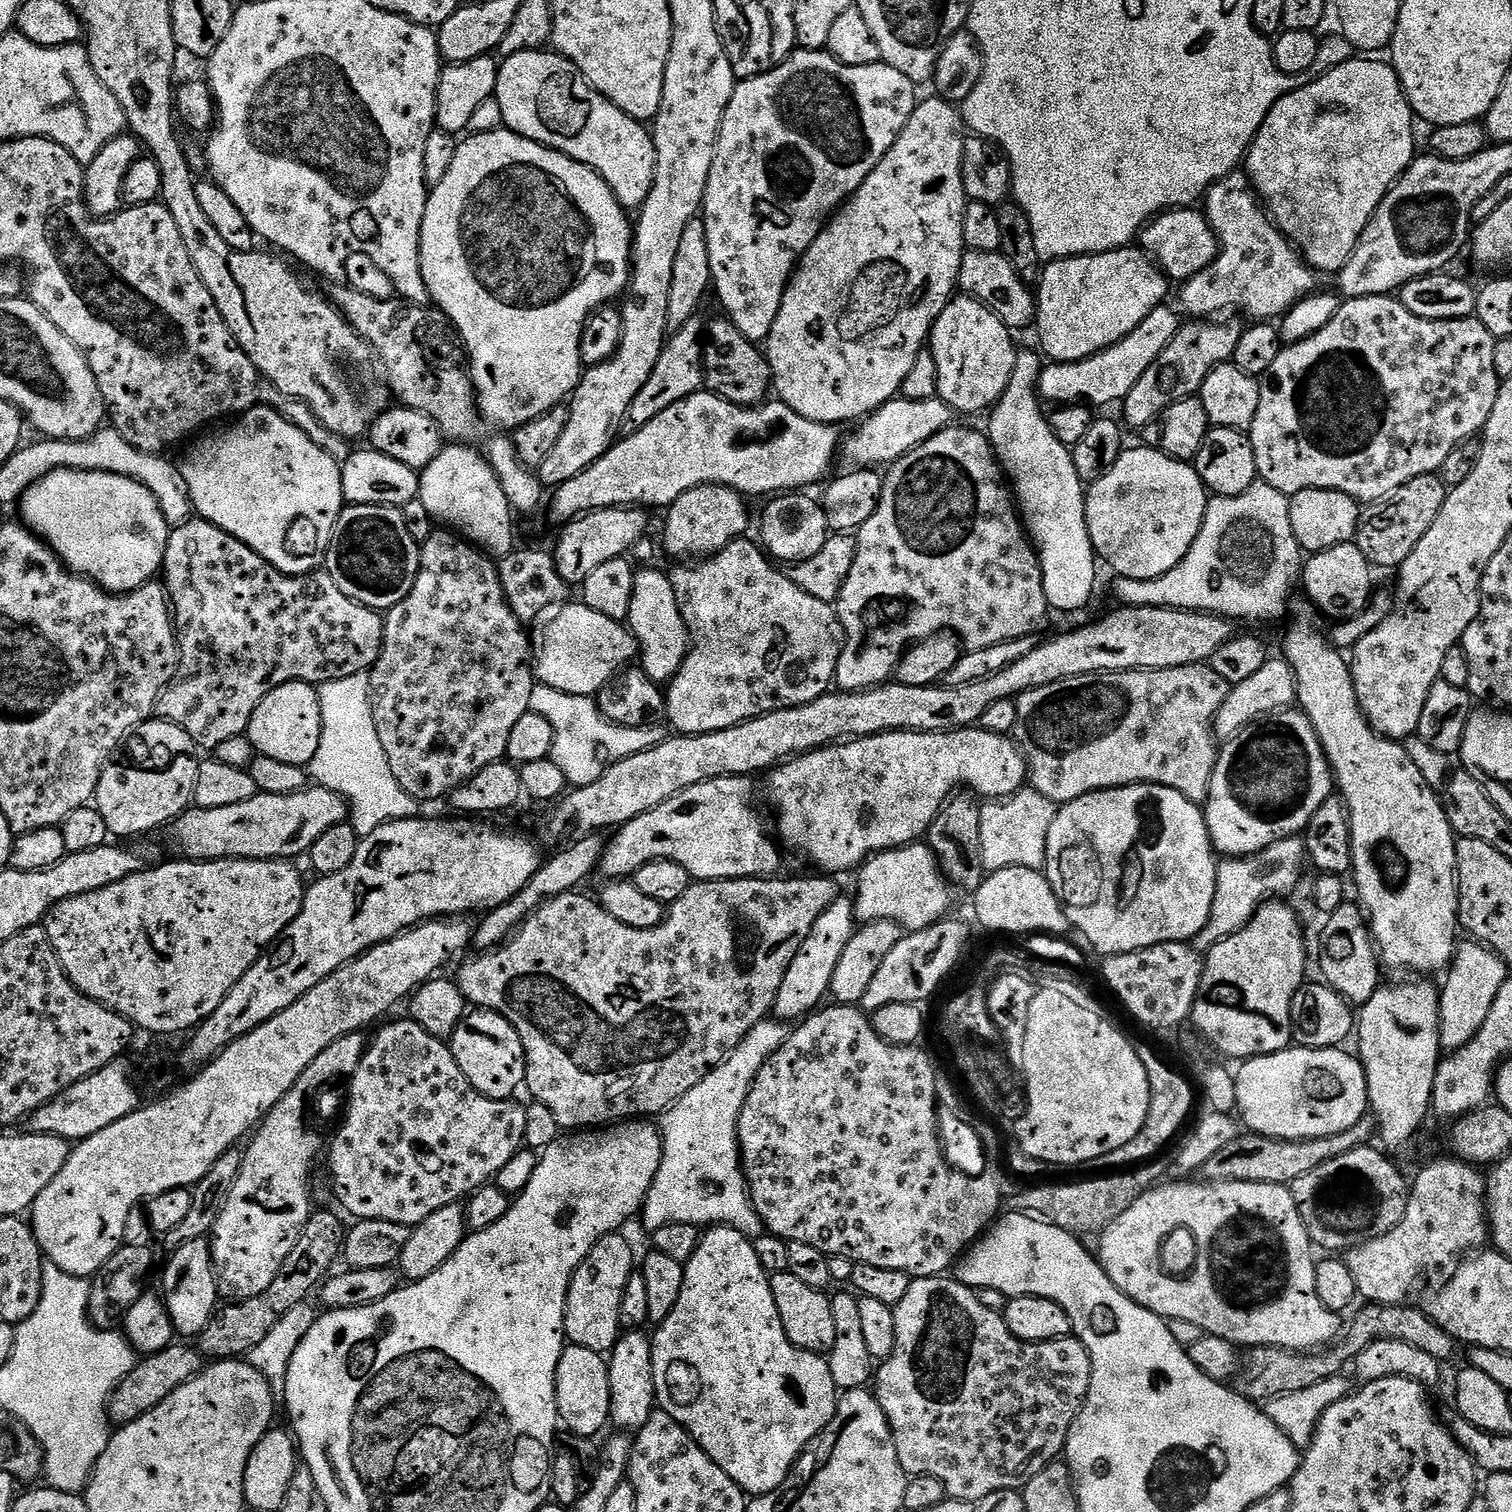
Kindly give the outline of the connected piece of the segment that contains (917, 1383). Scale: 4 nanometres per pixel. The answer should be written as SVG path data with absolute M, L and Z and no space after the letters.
M947 1275L913 1279L912 1285L906 1290L906 1298L894 1305L894 1350L890 1358L883 1361L874 1372L874 1395L886 1414L888 1425L892 1428L892 1437L898 1450L898 1462L902 1462L902 1470L907 1472L909 1477L938 1478L938 1482L944 1484L951 1499L973 1502L985 1500L995 1492L1023 1489L1024 1485L1030 1482L1030 1478L1034 1478L1034 1474L1038 1474L1063 1453L1064 1445L1068 1442L1070 1426L1088 1396L1088 1387L1092 1381L1092 1359L1084 1343L1076 1339L1075 1335L1041 1344L1025 1344L1008 1332L1003 1315L997 1309L995 1312L994 1309L987 1308L976 1296L979 1295L973 1289Z

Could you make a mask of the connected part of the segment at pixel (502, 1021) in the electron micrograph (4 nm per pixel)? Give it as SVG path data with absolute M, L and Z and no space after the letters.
M487 1010L469 1011L461 1020L460 1025L456 1027L456 1031L452 1033L450 1047L462 1074L466 1074L472 1088L481 1092L483 1096L488 1096L492 1100L507 1100L515 1097L517 1095L515 1092L525 1083L528 1062L524 1058L522 1038L518 1034L518 1030L514 1030L514 1026L505 1016Z

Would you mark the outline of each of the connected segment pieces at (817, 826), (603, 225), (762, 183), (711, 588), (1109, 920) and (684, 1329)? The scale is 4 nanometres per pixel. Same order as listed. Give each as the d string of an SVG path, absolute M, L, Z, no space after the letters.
M980 726L958 728L955 732L883 732L794 756L776 765L767 777L768 796L780 811L779 839L813 860L824 874L848 872L860 863L861 867L877 852L915 844L953 795L956 789L952 788L960 783L969 784L977 797L988 796L984 798L992 802L1015 796L1025 787L1028 763L1019 747L1009 737L1008 740L996 732L983 732Z
M503 126L495 128L492 132L465 135L457 143L454 162L450 162L446 178L442 178L442 182L438 182L438 186L428 194L428 205L420 235L420 269L424 284L428 287L431 303L460 333L463 347L470 357L470 375L476 388L479 415L483 419L485 416L490 423L497 424L500 427L497 429L521 428L531 420L537 420L551 408L563 405L575 393L582 375L580 339L584 333L584 326L591 320L593 312L616 302L612 300L619 301L625 295L632 275L634 224L630 216L628 220L628 216L629 213L617 202L610 186L590 166L571 160L566 154L547 148L546 145L534 142L530 138L522 138Z
M796 50L777 68L771 68L761 76L749 80L741 80L736 85L730 98L730 106L726 106L726 114L722 118L722 126L716 143L714 166L710 166L710 182L706 182L702 219L706 226L706 246L710 246L710 270L712 271L712 288L714 296L720 299L724 307L723 315L731 320L732 325L753 342L767 341L770 330L774 326L774 318L778 318L778 310L782 306L784 292L796 265L804 256L805 250L818 238L818 234L828 223L830 217L843 205L848 197L855 194L858 186L866 182L866 178L882 162L882 158L894 146L898 134L910 122L910 114L914 114L918 103L917 85L913 84L906 74L894 70L894 66L886 63L870 66L846 66L838 62L826 50Z
M741 538L734 541L733 544L725 546L715 556L701 559L691 566L676 566L680 568L671 569L670 575L674 586L674 594L676 595L682 618L686 622L688 643L690 645L688 657L680 667L680 672L666 688L667 723L669 725L673 724L676 727L673 729L681 736L710 734L718 730L726 730L730 726L738 726L742 722L753 720L755 716L764 716L767 712L777 712L780 708L797 708L803 704L809 704L820 696L825 695L829 691L830 685L835 681L836 667L840 661L840 649L842 647L840 619L836 616L835 607L825 600L819 600L810 594L806 594L806 590L802 590L792 581L791 575L784 573L783 576L782 573L776 572L777 565L765 555L761 545L759 543L756 544L751 544L748 538Z
M1161 784L1106 788L1063 805L1056 813L1046 844L1046 875L1064 906L1069 925L1077 928L1104 958L1155 944L1195 941L1214 906L1217 863L1201 805Z
M712 1226L701 1235L698 1250L694 1250L688 1263L684 1265L684 1281L682 1282L682 1294L674 1306L674 1310L655 1329L651 1337L652 1361L654 1362L654 1386L656 1387L656 1399L659 1411L665 1412L670 1419L681 1424L687 1432L700 1443L710 1459L730 1478L743 1488L745 1493L753 1497L765 1496L774 1491L792 1472L796 1460L804 1452L805 1448L827 1428L828 1423L836 1416L838 1403L838 1389L834 1382L834 1374L830 1374L830 1366L825 1357L813 1352L803 1352L796 1348L786 1338L786 1330L782 1330L782 1318L778 1318L778 1306L774 1306L774 1294L772 1293L772 1281L768 1273L762 1270L762 1262L758 1262L756 1245L747 1236L738 1234L738 1230L723 1226Z

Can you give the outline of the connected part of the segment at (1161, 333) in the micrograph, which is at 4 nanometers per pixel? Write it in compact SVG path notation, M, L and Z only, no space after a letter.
M1168 306L1157 308L1133 332L1126 334L1126 338L1122 338L1102 352L1097 352L1094 356L1088 356L1073 364L1049 363L1040 374L1038 391L1041 397L1045 401L1053 400L1053 405L1056 406L1081 402L1088 406L1097 406L1096 404L1112 404L1115 400L1116 403L1124 401L1130 390L1134 390L1138 378L1142 378L1142 374L1146 374L1146 370L1154 366L1162 350L1170 346L1170 342L1180 331L1181 317L1173 312Z

